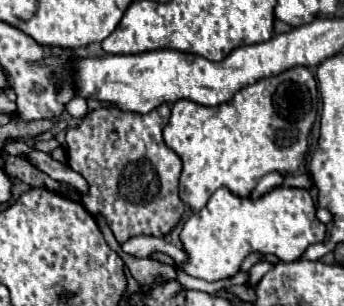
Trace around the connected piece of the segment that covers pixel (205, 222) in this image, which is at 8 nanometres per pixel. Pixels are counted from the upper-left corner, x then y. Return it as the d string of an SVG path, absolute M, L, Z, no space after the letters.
M221 187L201 211L187 219L181 231L181 241L189 255L185 271L205 281L231 277L251 251L271 253L281 261L295 261L309 245L321 243L325 233L325 225L315 217L315 203L307 189L277 187L259 199L251 199L237 197L227 187Z

